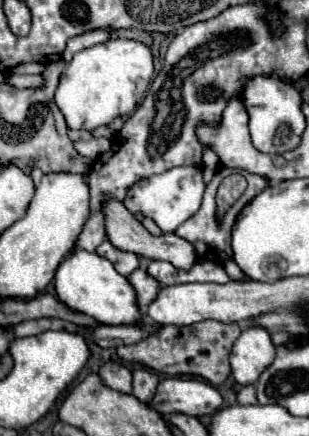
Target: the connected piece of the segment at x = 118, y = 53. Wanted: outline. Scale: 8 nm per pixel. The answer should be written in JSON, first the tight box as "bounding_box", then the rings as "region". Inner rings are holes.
{"bounding_box":[54,38,152,130],"region":[[[114,38],[74,54],[72,62],[62,70],[54,102],[62,110],[68,128],[94,130],[118,116],[130,116],[144,98],[152,76],[152,50],[138,40]]]}

